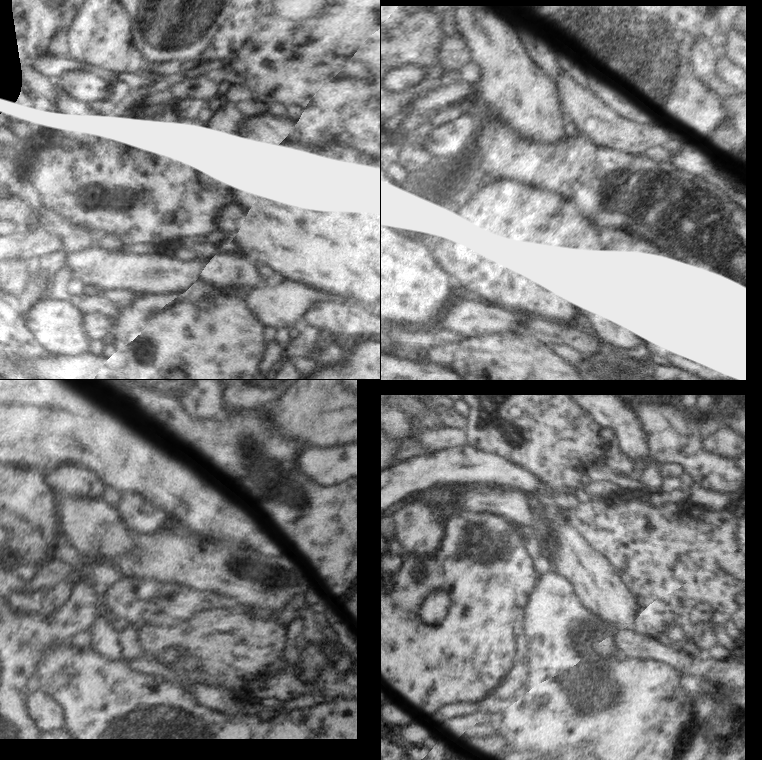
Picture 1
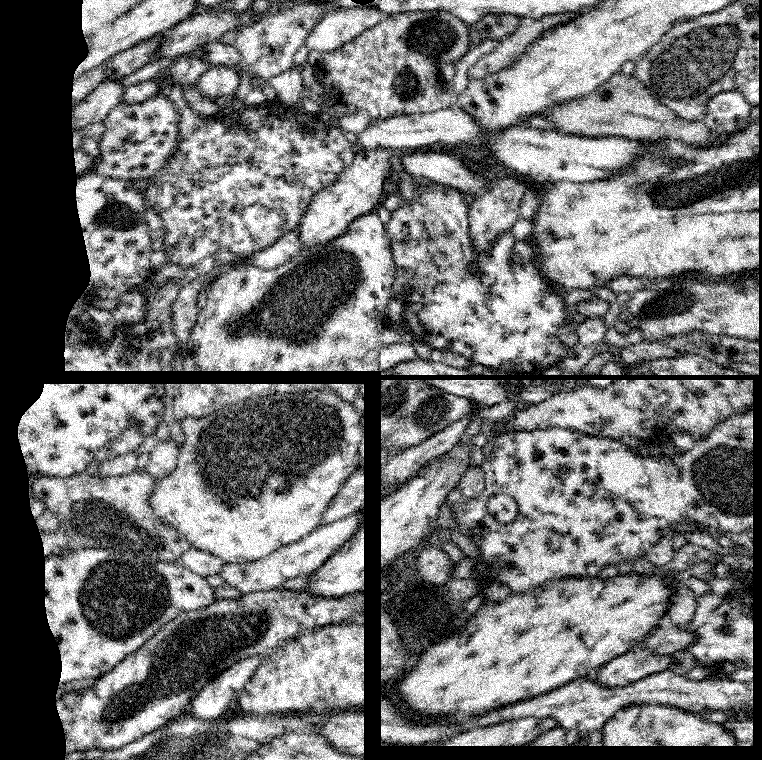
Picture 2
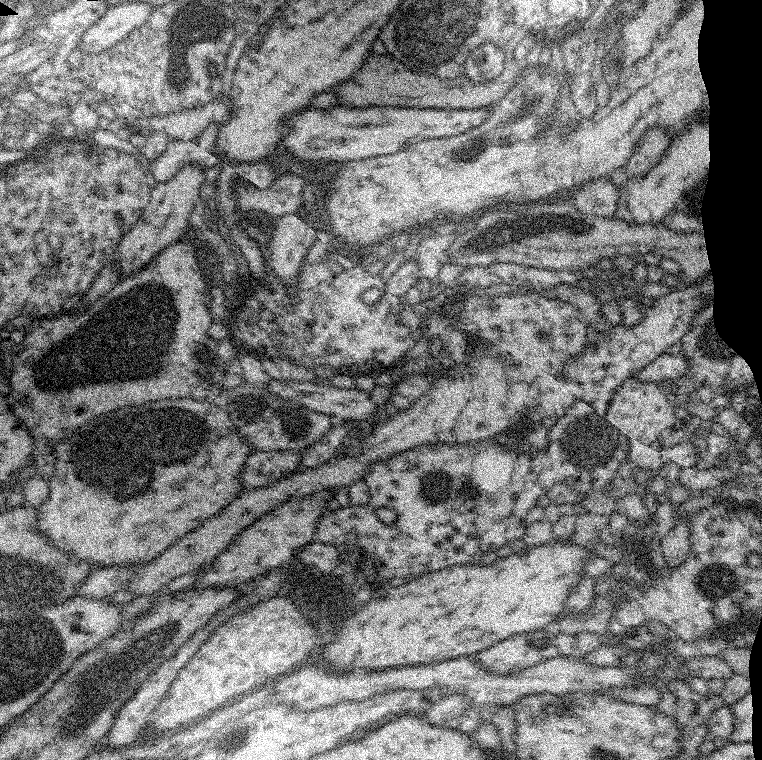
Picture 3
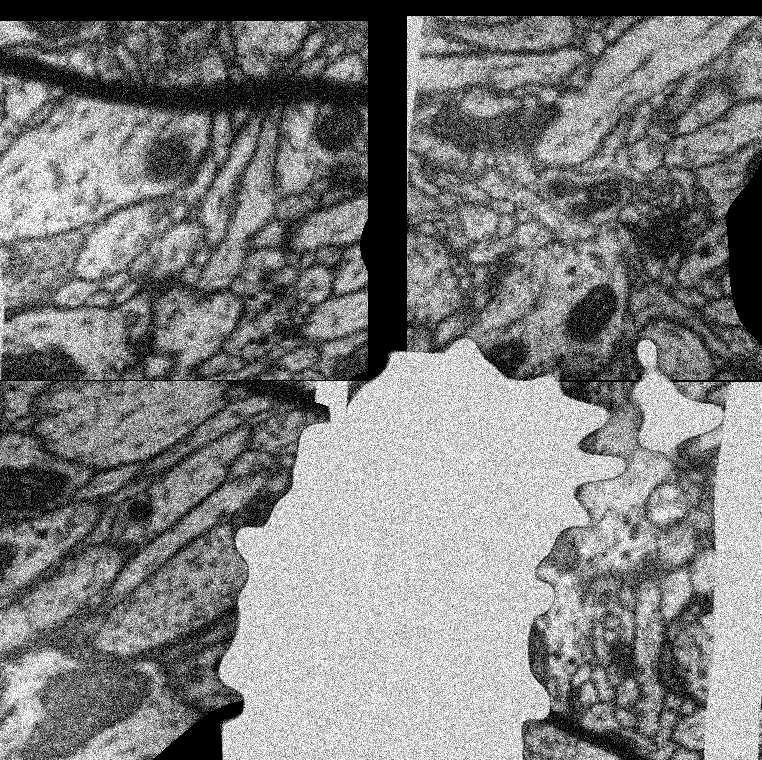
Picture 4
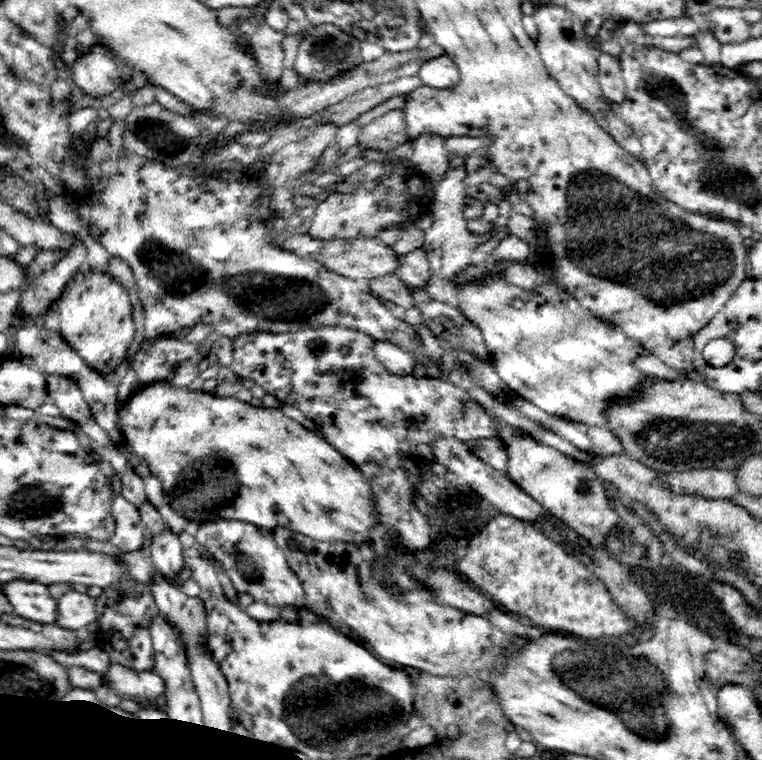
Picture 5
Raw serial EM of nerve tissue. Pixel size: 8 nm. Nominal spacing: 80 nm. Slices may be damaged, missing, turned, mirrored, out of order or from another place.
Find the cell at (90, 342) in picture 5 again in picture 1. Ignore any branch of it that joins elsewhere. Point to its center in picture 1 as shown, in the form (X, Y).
(100, 33)

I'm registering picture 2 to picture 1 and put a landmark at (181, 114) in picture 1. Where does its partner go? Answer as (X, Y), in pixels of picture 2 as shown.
(718, 580)

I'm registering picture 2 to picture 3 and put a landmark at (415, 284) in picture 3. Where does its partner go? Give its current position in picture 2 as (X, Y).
(609, 329)

